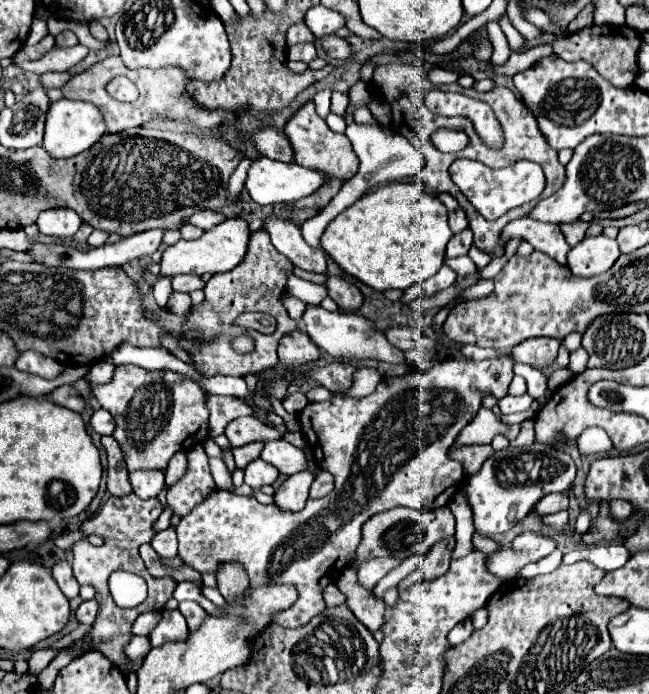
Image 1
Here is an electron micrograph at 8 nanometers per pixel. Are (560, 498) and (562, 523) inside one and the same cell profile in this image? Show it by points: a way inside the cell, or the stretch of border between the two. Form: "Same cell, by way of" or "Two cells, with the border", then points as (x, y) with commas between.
Two cells, with the border (543, 518), (546, 517), (546, 515), (553, 515), (559, 513), (560, 511), (568, 510)

